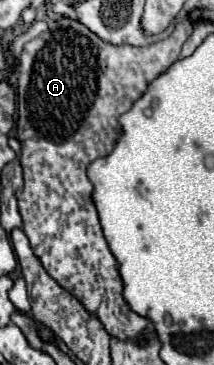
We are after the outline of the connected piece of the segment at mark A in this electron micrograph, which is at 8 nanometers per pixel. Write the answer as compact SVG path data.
M61 18L57 22L51 22L47 32L29 40L21 52L21 70L17 80L17 138L23 150L21 166L25 186L17 194L17 200L19 212L23 216L23 232L27 234L35 256L41 260L49 276L59 286L77 296L89 312L95 312L99 316L105 330L121 340L139 336L149 326L149 320L133 312L123 298L119 266L103 238L97 208L93 202L93 186L87 178L87 166L93 160L111 154L117 138L121 136L119 116L131 110L133 102L137 102L137 98L145 94L149 82L153 82L153 78L159 78L179 58L181 46L187 42L191 32L193 30L173 30L173 34L165 40L145 48L135 48L129 44L115 46L103 42L81 22Z

